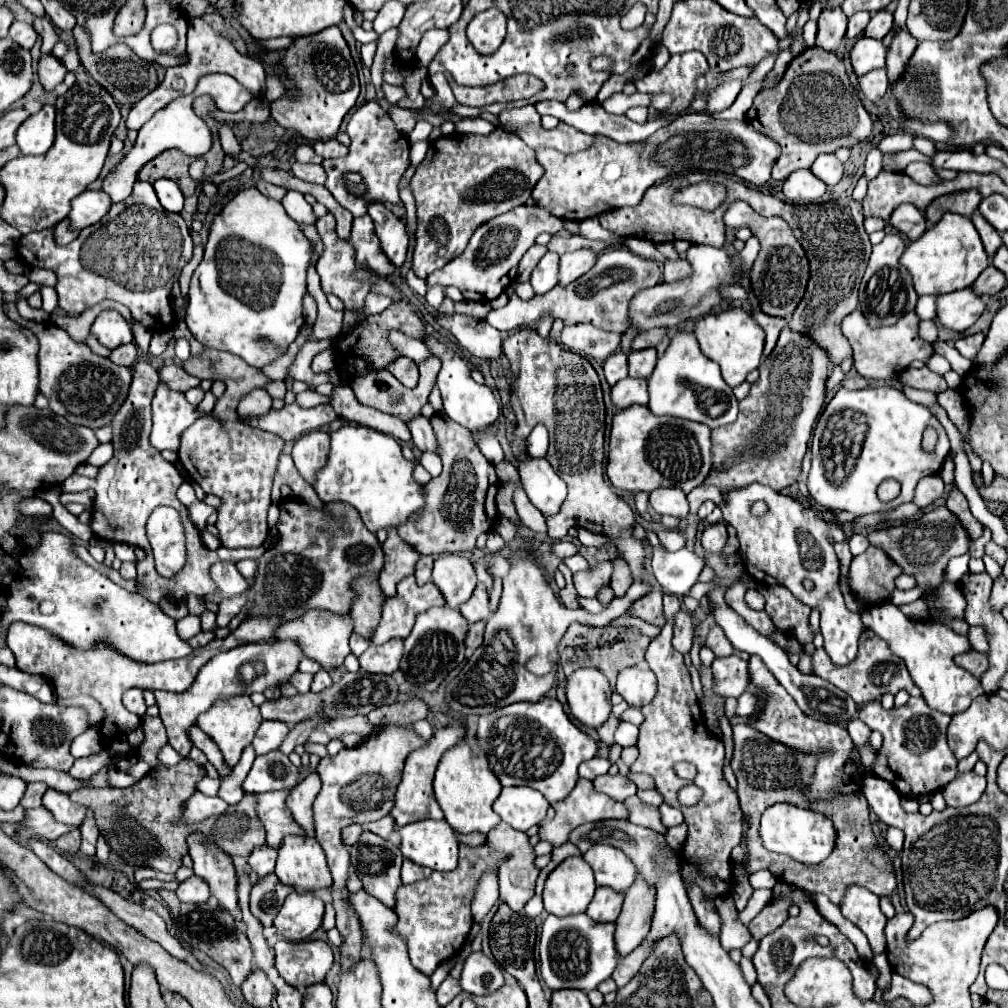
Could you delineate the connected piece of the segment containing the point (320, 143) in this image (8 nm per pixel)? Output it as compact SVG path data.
M331 138L331 140L317 140L313 144L313 148L323 158L337 158L337 156L345 156L349 152L349 148L343 146L341 142L337 142L335 138Z

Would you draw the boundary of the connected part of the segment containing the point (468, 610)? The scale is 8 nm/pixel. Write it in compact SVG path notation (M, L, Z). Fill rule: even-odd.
M479 582L477 588L475 588L475 592L473 592L473 596L459 610L461 610L461 614L465 616L465 620L469 624L479 622L479 620L487 620L489 614L491 614L491 610L489 610L489 594L487 594L485 584Z

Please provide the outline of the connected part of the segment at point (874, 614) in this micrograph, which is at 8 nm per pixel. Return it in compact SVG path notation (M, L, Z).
M891 602L881 604L879 608L865 610L861 614L861 620L863 620L865 628L873 630L877 636L887 640L891 650L905 660L907 670L909 670L913 682L917 684L917 688L921 690L921 696L925 698L929 708L953 716L953 714L963 712L967 706L971 706L971 702L977 696L983 694L981 682L971 672L967 672L959 666L953 666L953 662L951 662L951 658L955 654L967 652L971 648L971 644L965 636L955 634L945 624L937 624L933 620L911 620Z

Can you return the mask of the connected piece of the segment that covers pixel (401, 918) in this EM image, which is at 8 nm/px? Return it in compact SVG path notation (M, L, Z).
M459 844L459 866L455 870L433 872L429 878L421 882L399 886L397 904L395 904L395 914L397 914L395 934L403 936L403 940L407 942L411 964L417 970L431 976L431 972L441 962L459 954L473 926L471 900L475 896L479 878L489 870L499 872L501 862L503 862L503 854L487 844L475 848L467 844Z

